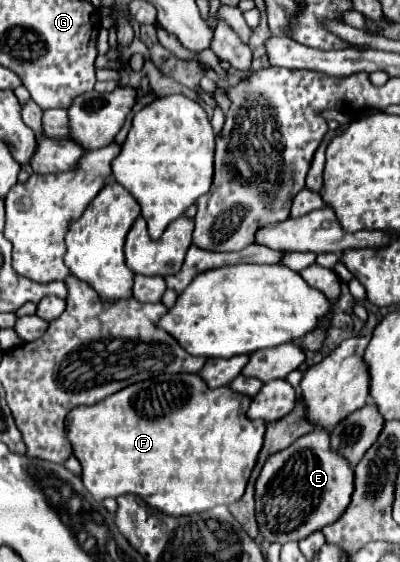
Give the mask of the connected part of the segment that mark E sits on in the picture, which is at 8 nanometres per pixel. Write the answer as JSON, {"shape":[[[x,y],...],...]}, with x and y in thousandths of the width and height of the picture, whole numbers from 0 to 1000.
{"shape":[[[785,763],[725,795],[670,813],[640,856],[640,931],[670,966],[720,966],[835,931],[875,895],[885,845],[860,813],[825,802],[820,767]]]}

